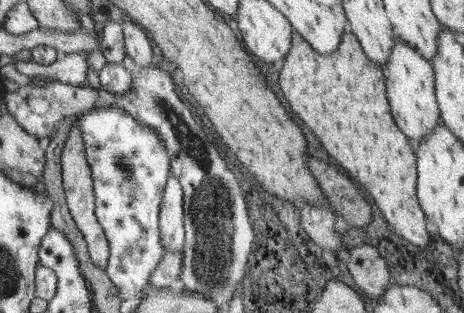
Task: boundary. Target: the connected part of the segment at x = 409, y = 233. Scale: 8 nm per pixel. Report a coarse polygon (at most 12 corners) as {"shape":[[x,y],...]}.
{"shape":[[349,30],[295,32],[280,82],[326,152],[418,248],[417,157]]}

